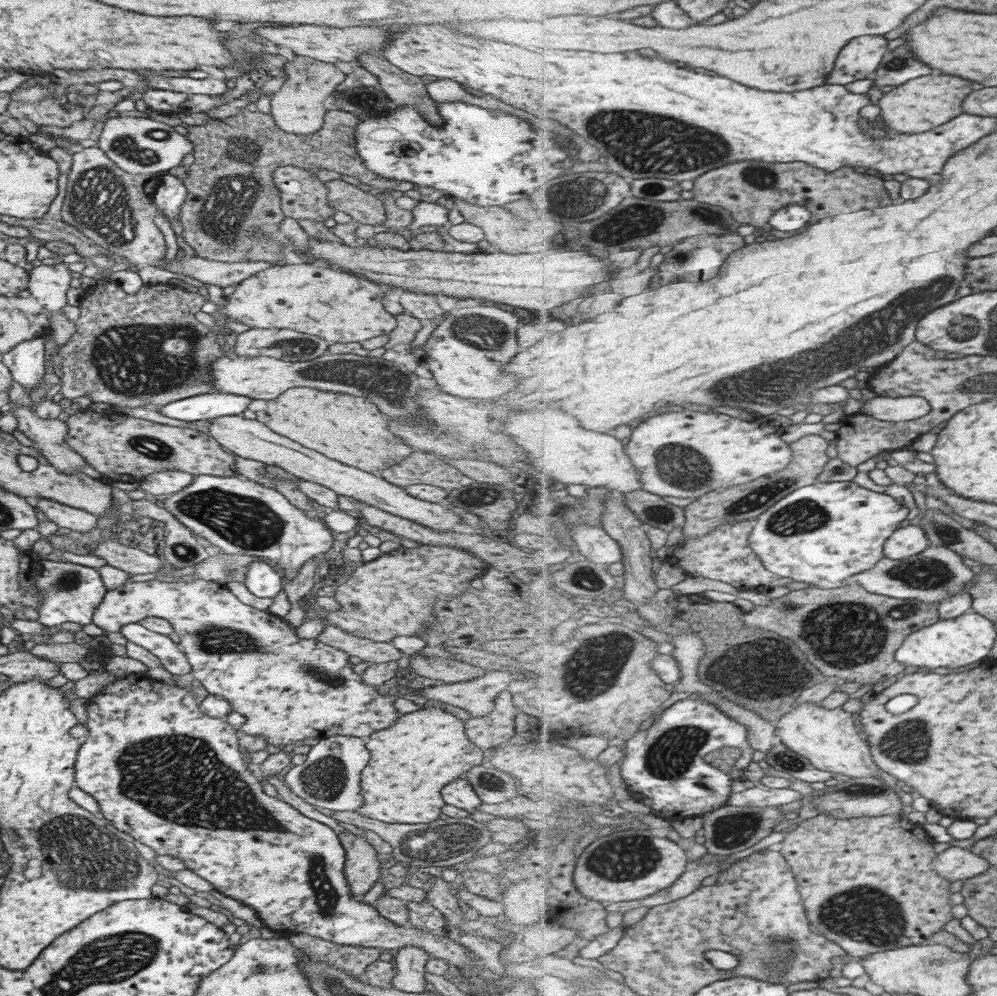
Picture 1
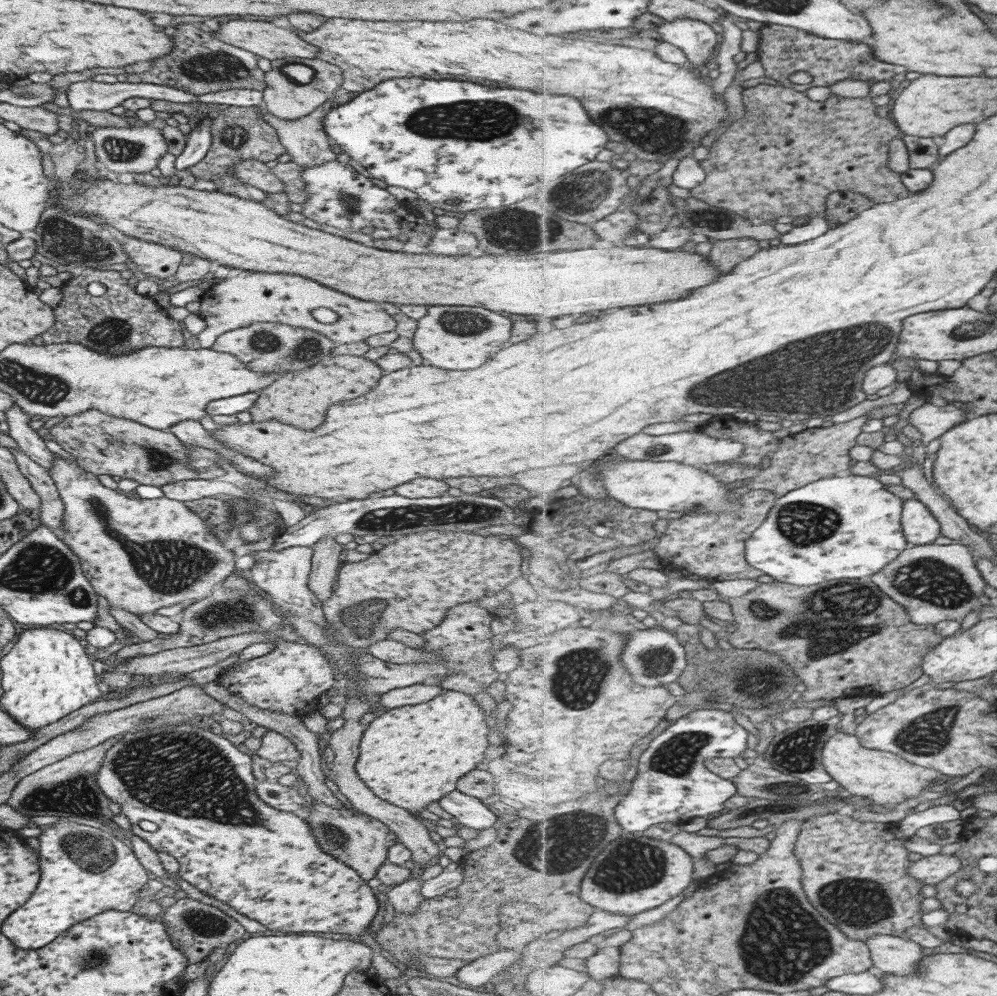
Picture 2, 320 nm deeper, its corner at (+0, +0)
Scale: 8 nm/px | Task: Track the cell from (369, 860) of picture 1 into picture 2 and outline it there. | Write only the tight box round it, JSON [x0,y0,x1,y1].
[302,797,398,882]

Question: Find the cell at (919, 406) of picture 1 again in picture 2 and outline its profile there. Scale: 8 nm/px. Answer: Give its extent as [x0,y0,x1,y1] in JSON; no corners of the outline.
[909,404,977,443]

